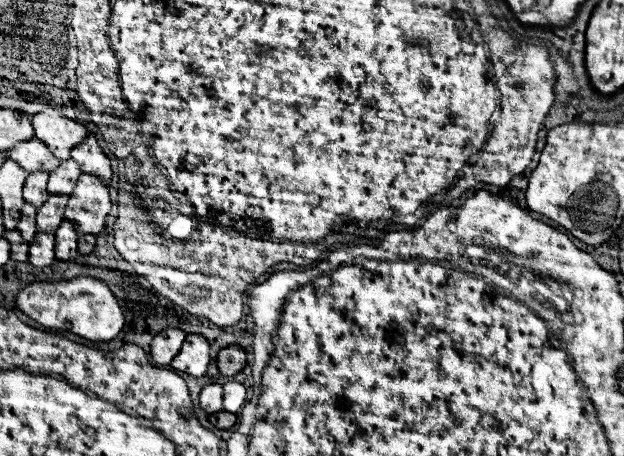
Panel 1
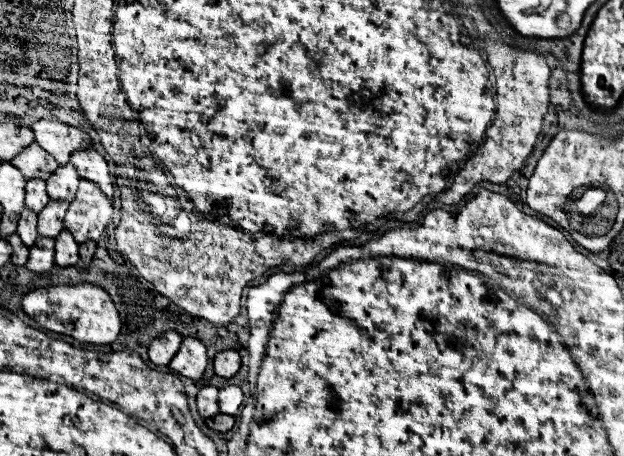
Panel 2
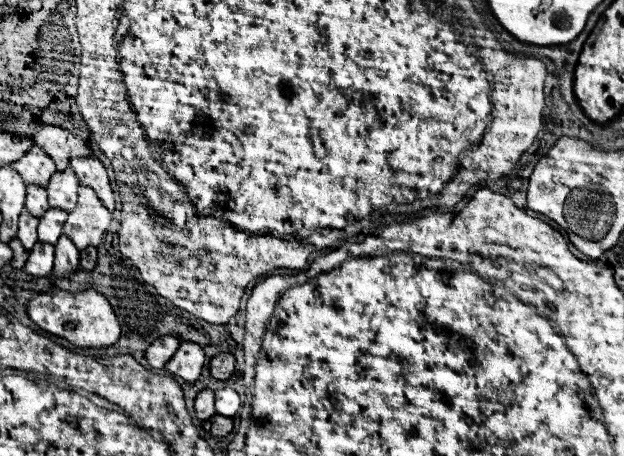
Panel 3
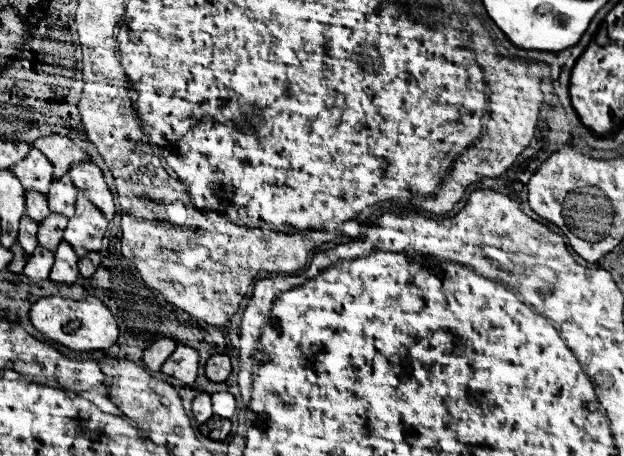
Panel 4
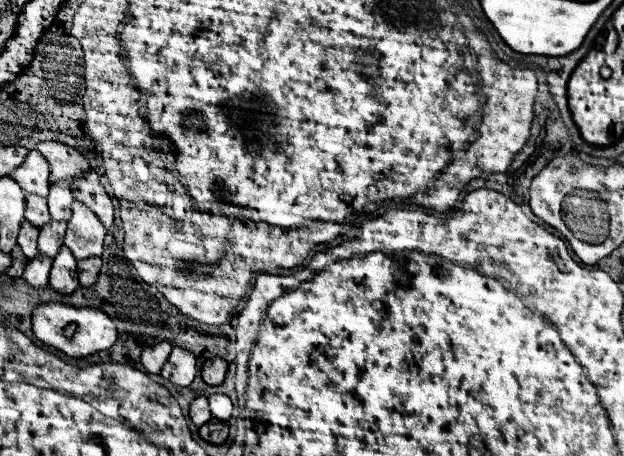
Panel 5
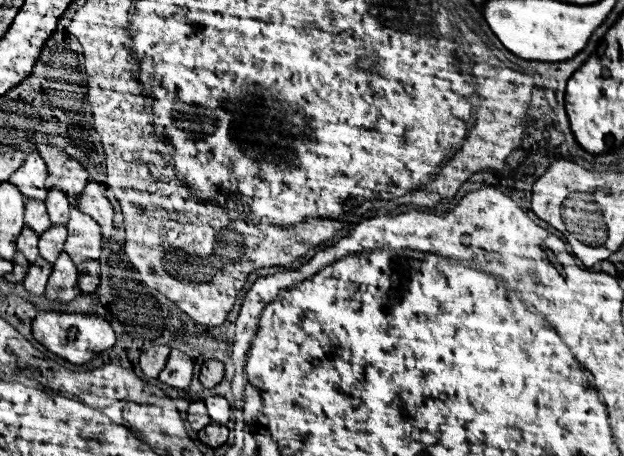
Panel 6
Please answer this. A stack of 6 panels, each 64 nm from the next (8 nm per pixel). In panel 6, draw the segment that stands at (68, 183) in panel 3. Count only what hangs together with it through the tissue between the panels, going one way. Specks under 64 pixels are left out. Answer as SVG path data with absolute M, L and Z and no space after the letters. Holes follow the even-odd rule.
M52 188L52 190L48 192L46 208L48 208L48 214L50 214L52 224L66 224L66 222L68 222L70 202L68 202L68 196L66 196L62 190Z

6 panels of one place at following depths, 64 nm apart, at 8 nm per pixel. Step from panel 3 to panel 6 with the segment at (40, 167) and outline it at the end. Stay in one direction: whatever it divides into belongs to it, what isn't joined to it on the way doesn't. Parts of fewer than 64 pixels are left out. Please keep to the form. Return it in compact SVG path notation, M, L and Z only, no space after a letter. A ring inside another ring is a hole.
M38 152L28 154L24 164L10 176L10 184L16 184L18 190L26 198L36 198L36 200L46 200L48 190L44 188L44 180L48 176L48 168L44 160L40 158Z

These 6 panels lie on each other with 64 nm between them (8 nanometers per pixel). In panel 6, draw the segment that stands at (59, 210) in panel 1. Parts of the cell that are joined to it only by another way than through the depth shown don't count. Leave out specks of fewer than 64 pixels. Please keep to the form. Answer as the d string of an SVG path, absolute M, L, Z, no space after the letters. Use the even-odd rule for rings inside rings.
M50 226L46 232L42 232L38 240L40 256L46 258L50 264L54 264L54 260L62 252L64 242L66 242L66 226Z

